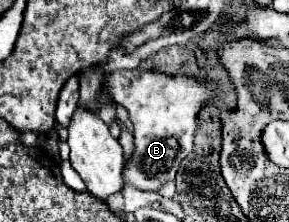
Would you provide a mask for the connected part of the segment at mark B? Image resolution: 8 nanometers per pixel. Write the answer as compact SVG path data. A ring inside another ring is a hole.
M119 69L105 79L105 91L117 105L129 111L133 123L135 151L123 169L125 183L141 191L159 191L165 183L175 179L179 163L193 149L197 113L213 93L209 83L197 83L189 77L157 75L151 71L139 73L137 69Z

